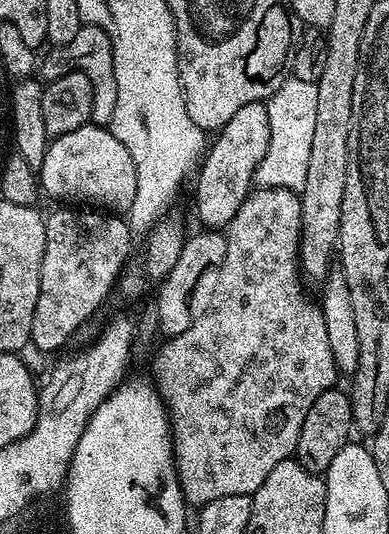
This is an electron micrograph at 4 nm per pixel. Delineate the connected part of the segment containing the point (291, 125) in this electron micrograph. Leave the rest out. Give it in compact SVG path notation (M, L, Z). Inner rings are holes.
M289 78L266 103L270 114L270 146L266 146L266 158L262 158L258 166L255 183L261 188L299 190L306 182L306 166L310 166L310 141L314 138L318 86Z

